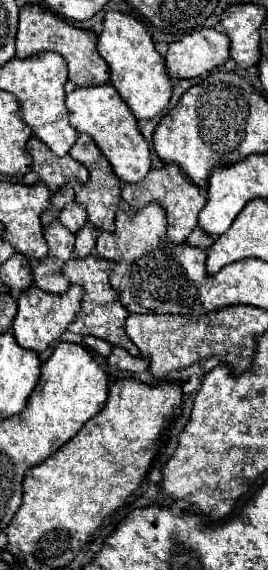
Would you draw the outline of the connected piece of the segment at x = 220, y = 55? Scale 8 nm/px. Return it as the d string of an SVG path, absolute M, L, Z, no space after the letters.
M203 28L169 44L165 54L167 72L173 78L195 78L229 60L229 38L225 32Z

